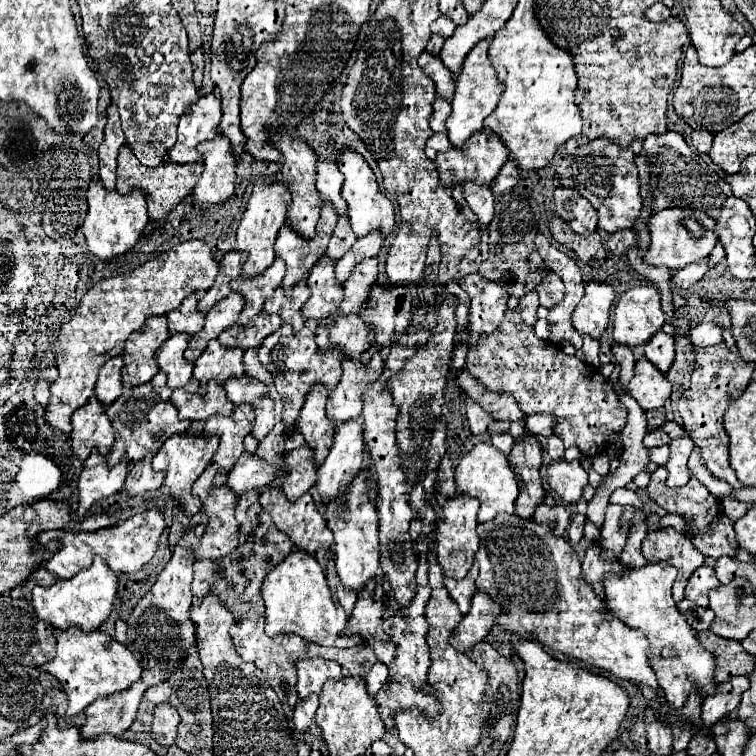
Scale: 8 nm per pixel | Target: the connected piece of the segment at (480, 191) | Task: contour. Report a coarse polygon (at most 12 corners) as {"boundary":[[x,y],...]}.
{"boundary":[[464,184],[464,198],[482,224],[492,220],[490,188]]}

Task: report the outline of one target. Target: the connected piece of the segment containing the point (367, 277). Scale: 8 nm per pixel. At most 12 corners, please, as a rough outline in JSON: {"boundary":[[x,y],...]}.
{"boundary":[[362,260],[344,282],[340,314],[360,314],[378,260]]}

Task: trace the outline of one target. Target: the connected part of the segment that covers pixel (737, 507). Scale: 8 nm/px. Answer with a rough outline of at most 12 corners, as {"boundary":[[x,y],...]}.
{"boundary":[[724,498],[724,514],[732,522],[748,512],[748,504]]}

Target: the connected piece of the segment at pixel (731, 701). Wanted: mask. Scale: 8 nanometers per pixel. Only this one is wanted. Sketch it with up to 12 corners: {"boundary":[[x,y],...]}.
{"boundary":[[746,676],[718,684],[702,702],[702,726],[730,716],[748,690]]}

